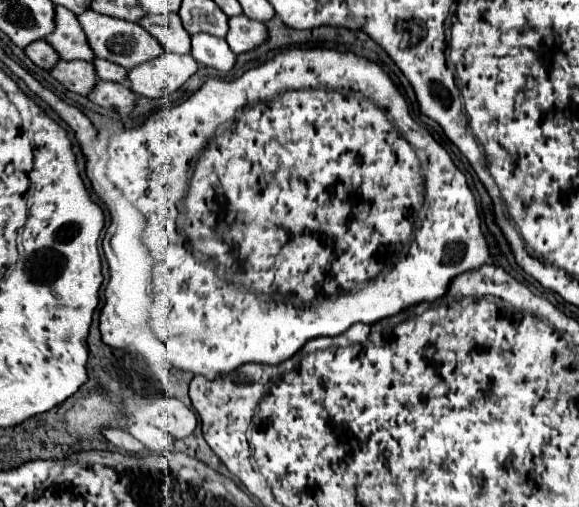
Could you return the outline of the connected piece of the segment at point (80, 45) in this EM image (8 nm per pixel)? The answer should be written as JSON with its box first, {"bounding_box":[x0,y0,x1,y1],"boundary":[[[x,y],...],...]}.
{"bounding_box":[45,5,95,61],"boundary":[[[55,5],[55,29],[45,37],[45,41],[65,61],[71,61],[71,59],[91,61],[95,57],[95,53],[87,47],[83,29],[79,27],[75,13],[59,5]]]}

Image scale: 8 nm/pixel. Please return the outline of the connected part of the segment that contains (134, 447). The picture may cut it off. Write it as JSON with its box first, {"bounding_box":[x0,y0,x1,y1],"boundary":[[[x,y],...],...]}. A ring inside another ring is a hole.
{"bounding_box":[103,427,145,453],"boundary":[[[103,427],[103,437],[107,441],[111,441],[115,447],[119,447],[121,451],[127,451],[127,453],[143,453],[145,447],[127,431],[123,429],[113,429],[113,427]]]}

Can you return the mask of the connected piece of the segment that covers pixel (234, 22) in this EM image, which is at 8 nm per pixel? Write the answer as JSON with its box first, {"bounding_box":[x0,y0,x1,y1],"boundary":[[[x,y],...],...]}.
{"bounding_box":[225,15,267,53],"boundary":[[[237,15],[229,19],[229,31],[225,39],[233,53],[243,53],[261,45],[267,39],[267,29],[259,21],[253,21],[245,15]]]}

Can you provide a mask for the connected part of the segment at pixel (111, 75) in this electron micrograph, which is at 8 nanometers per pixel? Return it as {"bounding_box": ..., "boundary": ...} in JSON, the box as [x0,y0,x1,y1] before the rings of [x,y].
{"bounding_box":[93,59,127,81],"boundary":[[[93,59],[93,65],[95,65],[95,71],[97,71],[97,77],[101,81],[125,81],[127,79],[127,69],[125,67],[119,67],[117,63],[111,63],[107,59]]]}

